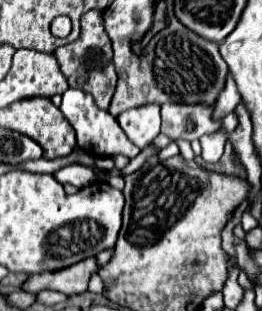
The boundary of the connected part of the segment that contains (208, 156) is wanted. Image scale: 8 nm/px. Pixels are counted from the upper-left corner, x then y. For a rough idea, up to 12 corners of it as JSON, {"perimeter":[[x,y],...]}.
{"perimeter":[[227,134],[201,136],[203,160],[219,162]]}

